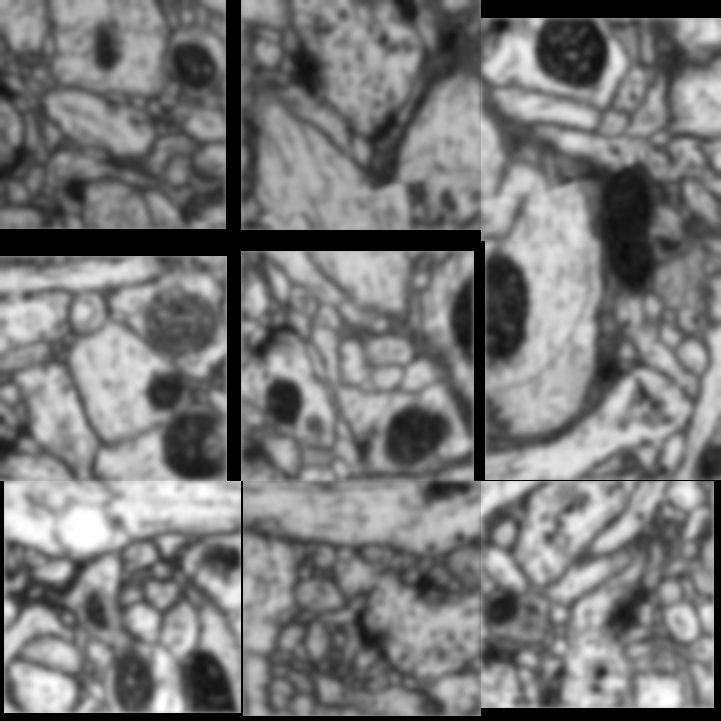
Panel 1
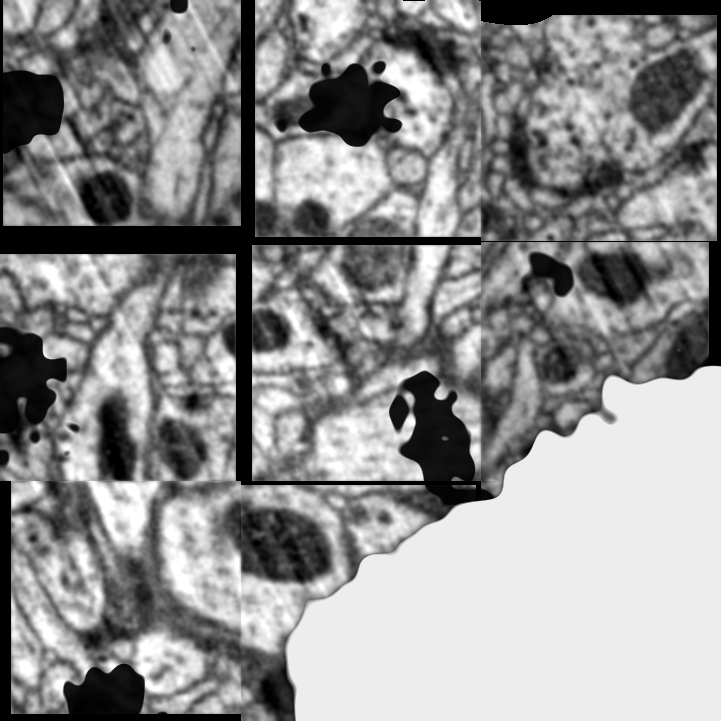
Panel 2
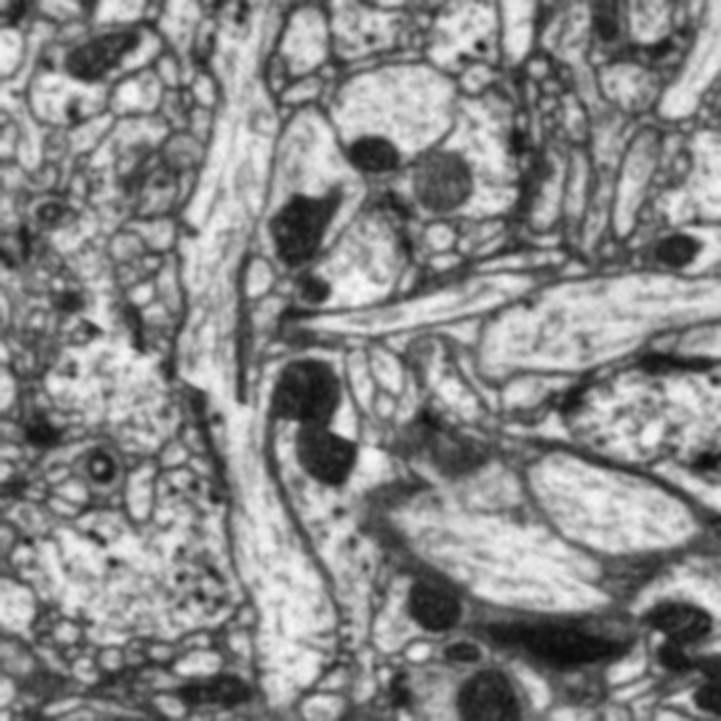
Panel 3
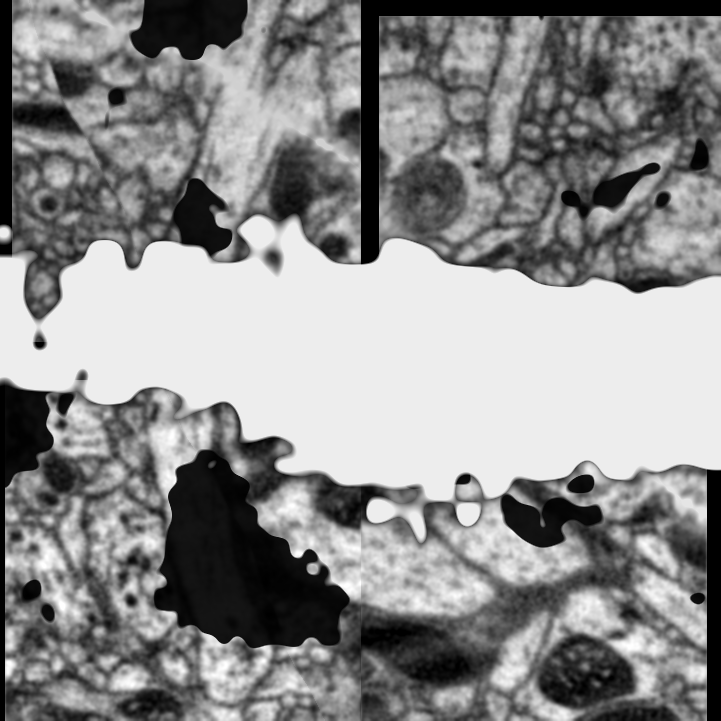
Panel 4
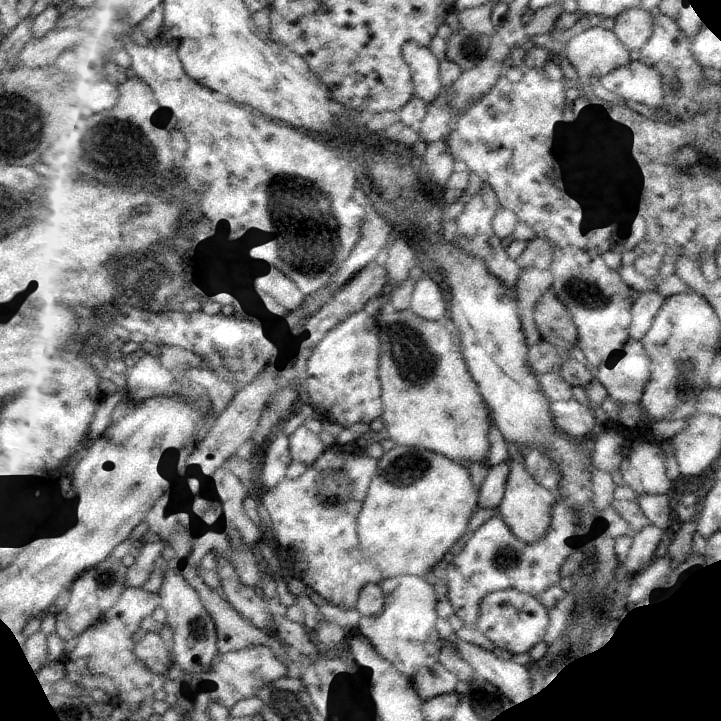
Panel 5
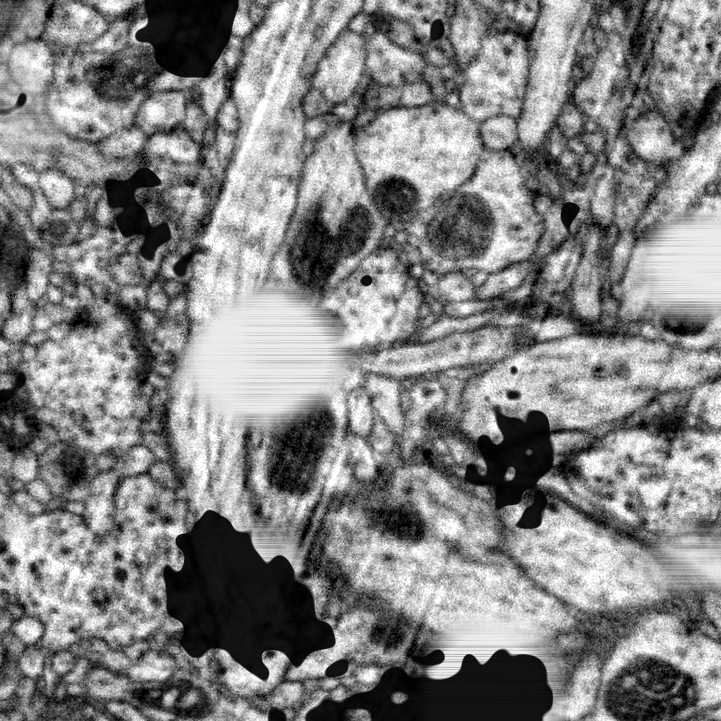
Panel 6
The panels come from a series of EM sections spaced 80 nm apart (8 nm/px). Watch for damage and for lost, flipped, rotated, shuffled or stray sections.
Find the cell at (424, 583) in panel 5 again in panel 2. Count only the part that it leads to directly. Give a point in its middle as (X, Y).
(306, 104)

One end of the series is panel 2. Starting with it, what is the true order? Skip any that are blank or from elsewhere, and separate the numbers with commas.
2, 1, 4, 6, 3, 5

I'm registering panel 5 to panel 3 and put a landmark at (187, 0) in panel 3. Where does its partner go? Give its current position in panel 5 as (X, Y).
(648, 479)

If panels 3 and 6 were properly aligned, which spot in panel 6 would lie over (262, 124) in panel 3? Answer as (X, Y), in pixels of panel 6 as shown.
(286, 157)

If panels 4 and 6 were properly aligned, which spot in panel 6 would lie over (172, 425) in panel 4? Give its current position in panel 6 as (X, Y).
(188, 411)

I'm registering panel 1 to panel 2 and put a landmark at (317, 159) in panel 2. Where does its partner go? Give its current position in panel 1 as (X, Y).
(106, 401)

